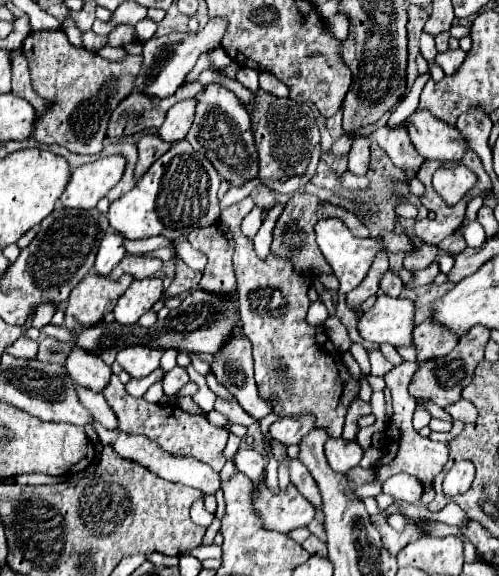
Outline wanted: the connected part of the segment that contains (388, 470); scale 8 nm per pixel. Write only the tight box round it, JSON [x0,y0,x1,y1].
[347,361,449,485]

